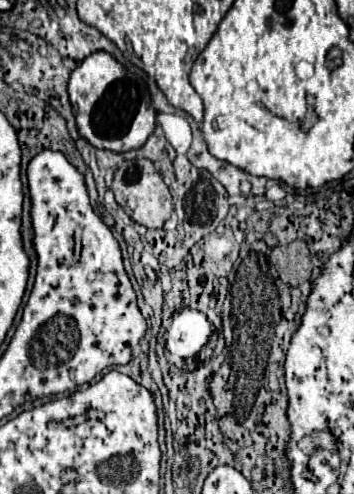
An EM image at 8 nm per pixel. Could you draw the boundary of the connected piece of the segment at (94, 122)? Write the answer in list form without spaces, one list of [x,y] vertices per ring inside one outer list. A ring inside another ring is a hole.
[[[95,52],[87,56],[69,80],[69,98],[75,106],[77,130],[95,148],[111,152],[127,152],[141,148],[155,128],[157,112],[147,94],[143,78],[125,70],[111,54]]]

